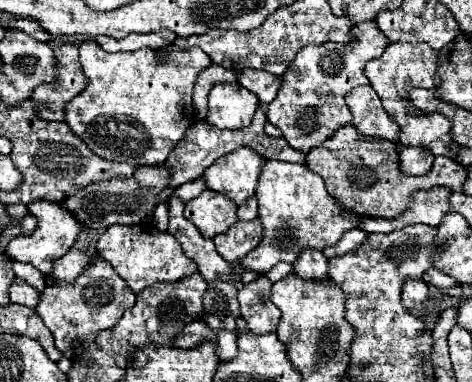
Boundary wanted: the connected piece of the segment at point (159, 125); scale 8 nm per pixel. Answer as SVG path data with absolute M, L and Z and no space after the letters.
M84 42L80 46L80 64L90 84L86 86L86 90L82 90L82 94L78 94L74 100L66 104L64 122L100 158L112 162L126 162L138 168L146 164L164 164L168 160L168 154L176 148L176 142L184 138L188 126L192 126L194 122L192 90L196 78L200 70L206 70L212 64L212 60L200 48L190 48L190 50L172 48L164 60L156 60L154 50L150 48L110 54L102 50L96 42Z

